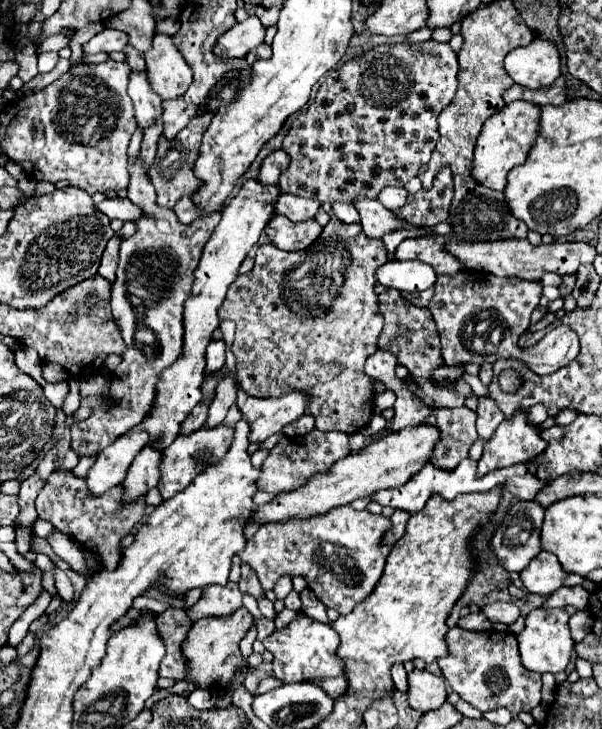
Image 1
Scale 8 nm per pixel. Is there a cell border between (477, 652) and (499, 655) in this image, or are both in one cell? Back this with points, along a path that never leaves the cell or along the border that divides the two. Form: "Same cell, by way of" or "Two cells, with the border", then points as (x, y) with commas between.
Same cell, by way of (488, 660)

